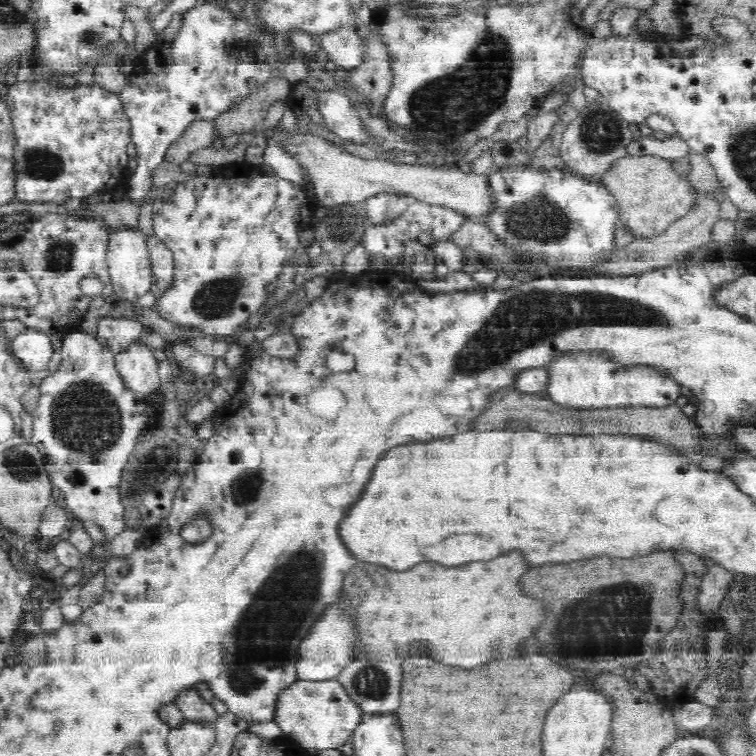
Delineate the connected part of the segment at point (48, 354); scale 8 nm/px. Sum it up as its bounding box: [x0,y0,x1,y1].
[12,330,53,372]

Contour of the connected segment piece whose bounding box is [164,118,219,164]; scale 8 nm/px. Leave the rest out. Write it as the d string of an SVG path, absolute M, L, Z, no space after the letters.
M198 118L192 120L182 134L170 146L169 152L165 155L166 161L184 163L196 150L212 147L212 141L219 136L215 119Z

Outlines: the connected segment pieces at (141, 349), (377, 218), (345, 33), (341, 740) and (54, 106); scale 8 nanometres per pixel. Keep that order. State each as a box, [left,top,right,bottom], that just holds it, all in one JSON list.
[[113,342,159,398],[366,192,411,225],[320,28,366,70],[274,678,363,751],[6,80,132,204]]

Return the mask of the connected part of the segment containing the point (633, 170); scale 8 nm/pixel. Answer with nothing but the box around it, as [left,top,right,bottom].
[596,156,698,238]

